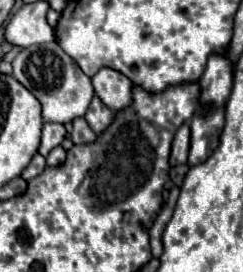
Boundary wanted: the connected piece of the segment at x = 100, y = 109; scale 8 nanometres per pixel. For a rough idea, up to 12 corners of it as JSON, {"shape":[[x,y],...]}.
{"shape":[[93,96],[85,120],[95,134],[113,120],[113,110]]}

